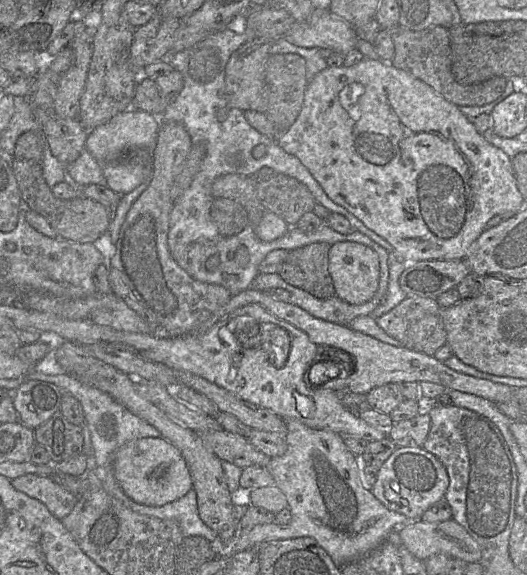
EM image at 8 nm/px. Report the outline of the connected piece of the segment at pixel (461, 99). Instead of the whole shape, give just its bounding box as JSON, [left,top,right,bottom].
[382,25,506,106]

